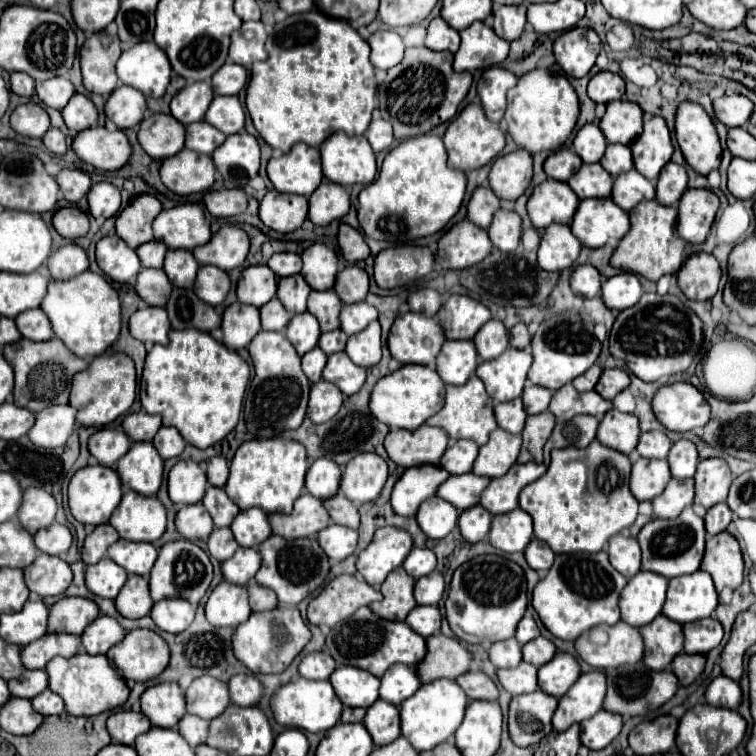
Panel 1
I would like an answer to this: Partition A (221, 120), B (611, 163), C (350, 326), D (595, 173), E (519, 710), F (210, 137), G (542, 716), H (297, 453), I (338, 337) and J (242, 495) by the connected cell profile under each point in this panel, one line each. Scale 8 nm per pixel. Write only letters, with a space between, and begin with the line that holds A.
A
B
C
D
E G
F
H J
I

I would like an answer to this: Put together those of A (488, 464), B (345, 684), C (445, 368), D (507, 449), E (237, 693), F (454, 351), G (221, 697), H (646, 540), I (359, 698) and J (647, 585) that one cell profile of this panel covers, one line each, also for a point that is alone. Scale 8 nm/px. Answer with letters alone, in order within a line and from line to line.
A D
B I
C F
E
G
H
J

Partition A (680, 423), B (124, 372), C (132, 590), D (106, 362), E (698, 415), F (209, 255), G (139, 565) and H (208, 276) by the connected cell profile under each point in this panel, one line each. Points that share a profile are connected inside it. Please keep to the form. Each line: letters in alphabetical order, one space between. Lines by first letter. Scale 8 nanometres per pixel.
A E
B D
C
F
G
H

